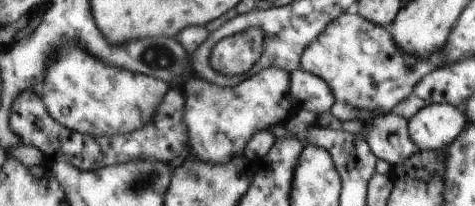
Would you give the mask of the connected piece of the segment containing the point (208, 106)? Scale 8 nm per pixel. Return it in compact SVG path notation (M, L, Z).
M275 66L262 69L236 86L213 85L207 80L190 77L181 87L186 101L184 120L189 129L189 157L196 155L211 163L227 163L227 157L243 155L247 141L259 129L287 121L294 111L290 74Z

